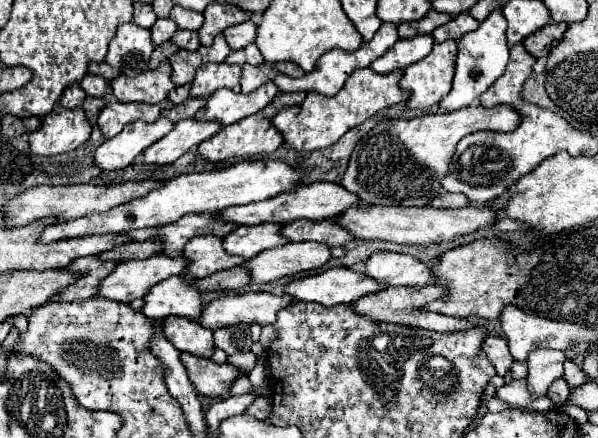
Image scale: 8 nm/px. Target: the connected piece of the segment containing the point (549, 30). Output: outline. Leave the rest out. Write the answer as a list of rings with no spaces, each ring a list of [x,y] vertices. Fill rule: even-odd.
[[[566,22],[548,24],[548,26],[544,26],[542,30],[536,30],[536,32],[530,34],[528,38],[524,38],[524,48],[526,48],[534,58],[548,56],[550,50],[562,40],[566,28],[568,28]]]

